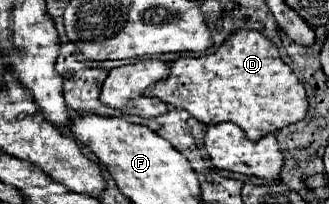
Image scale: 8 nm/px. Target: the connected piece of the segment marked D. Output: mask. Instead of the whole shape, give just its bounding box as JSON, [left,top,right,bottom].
[144,30,309,140]

